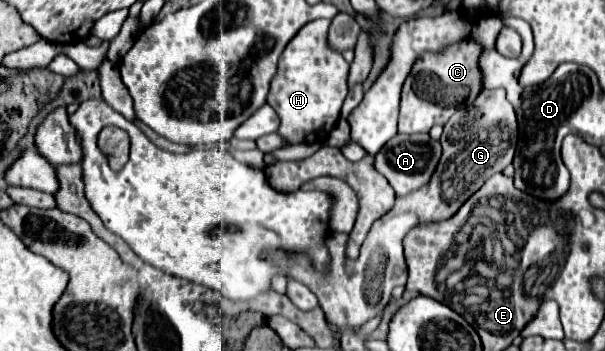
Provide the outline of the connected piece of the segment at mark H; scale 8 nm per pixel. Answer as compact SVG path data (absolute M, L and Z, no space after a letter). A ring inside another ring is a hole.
M317 19L300 28L282 52L276 76L272 78L272 90L266 102L276 110L280 118L276 134L280 134L288 146L322 144L340 118L340 108L348 94L350 64L340 52L328 46L328 28L328 19Z

